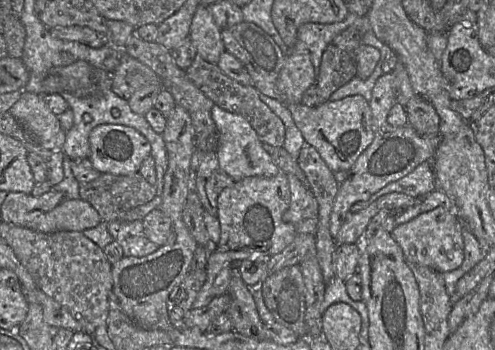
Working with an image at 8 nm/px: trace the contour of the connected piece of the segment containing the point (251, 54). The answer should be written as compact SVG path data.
M247 21L222 29L221 35L225 50L244 65L259 93L280 100L277 79L287 56L274 39L259 26Z

